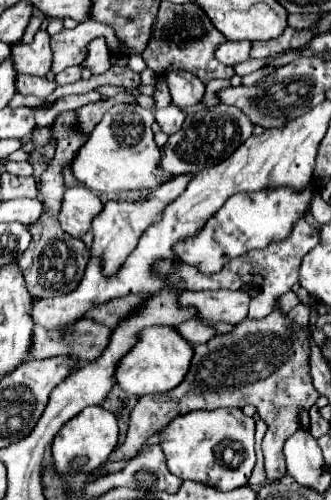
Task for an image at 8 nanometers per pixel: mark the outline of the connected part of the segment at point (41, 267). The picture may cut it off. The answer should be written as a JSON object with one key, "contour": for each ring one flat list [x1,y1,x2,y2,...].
{"contour":[[65,112,55,120,55,128,57,128,57,136,59,136,57,154,51,160,51,164,47,164,47,170,41,174,41,178,37,180,39,200,43,202,45,210,43,210,41,218,37,222,33,222,33,226,27,226,29,232,33,234,33,242,29,244,29,250,25,250,25,254,21,254,21,258,17,260,23,268,25,284,27,284,33,298,51,298,51,296,61,296,61,294,67,294,67,292,75,290,79,286,79,282,85,274,85,266,91,258,89,248,83,244,83,240,65,234,59,226,59,220,57,220,61,198,63,198,63,192,65,192,61,170,69,162,73,162,79,146,85,144,83,134,79,134,75,130,69,130,69,126,75,126,75,124,71,124,71,122,75,122,73,114,75,112]]}

